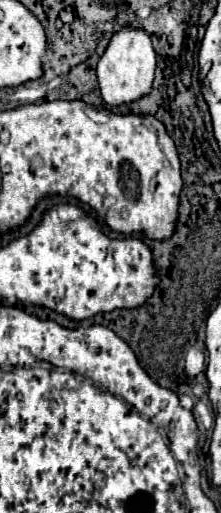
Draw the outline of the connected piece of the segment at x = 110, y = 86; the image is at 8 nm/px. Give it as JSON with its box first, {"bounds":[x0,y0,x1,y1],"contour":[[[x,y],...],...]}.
{"bounds":[98,26,156,108],"contour":[[[130,26],[116,32],[98,62],[98,84],[104,102],[114,108],[122,104],[132,104],[138,98],[150,94],[154,82],[154,68],[156,68],[156,54],[152,48],[152,40],[146,32],[134,30]]]}

